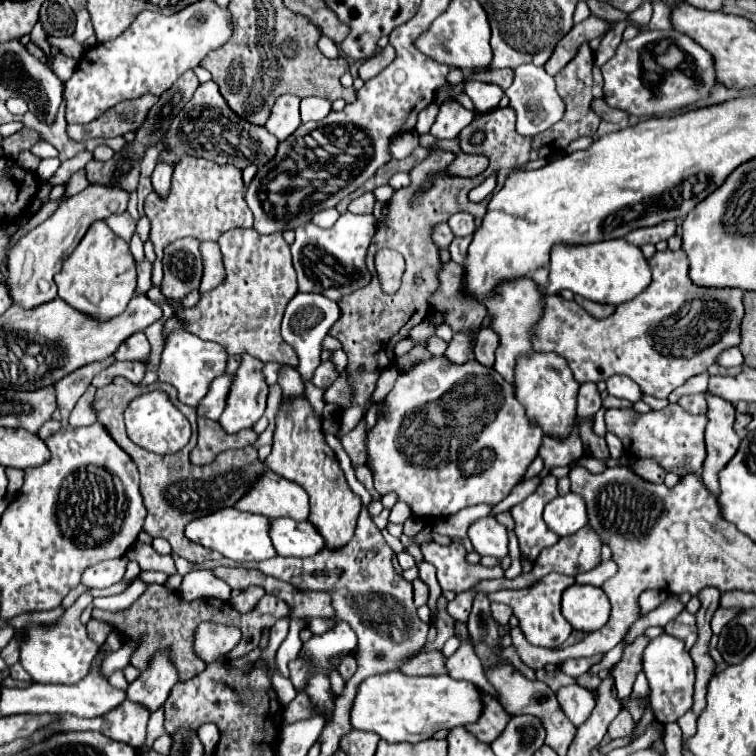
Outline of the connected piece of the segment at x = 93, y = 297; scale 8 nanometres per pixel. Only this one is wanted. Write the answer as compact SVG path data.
M95 221L77 249L55 275L59 297L73 309L89 315L95 321L105 321L119 315L135 293L135 261L129 245L115 235L105 221Z

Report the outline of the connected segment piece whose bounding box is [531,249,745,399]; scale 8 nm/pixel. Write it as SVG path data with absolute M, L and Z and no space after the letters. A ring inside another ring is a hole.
M683 249L679 251L657 251L649 259L653 271L653 283L629 303L623 303L607 319L593 319L585 309L575 301L565 301L561 295L545 297L543 313L537 323L531 327L533 349L535 351L555 351L567 359L573 377L579 383L585 381L605 381L611 375L631 377L641 391L665 399L675 387L683 385L689 377L707 371L711 363L717 363L721 351L737 347L741 343L741 321L745 317L743 291L741 289L717 289L717 287L699 287L689 277L689 261Z

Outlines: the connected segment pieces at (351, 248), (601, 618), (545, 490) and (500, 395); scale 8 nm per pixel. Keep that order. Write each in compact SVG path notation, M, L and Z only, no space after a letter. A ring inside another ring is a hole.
M345 213L331 229L321 229L313 223L297 227L297 239L291 245L293 265L299 277L299 289L303 293L321 293L333 301L341 301L345 295L365 287L373 279L365 265L367 249L377 233L377 219L373 215Z
M571 585L563 593L563 617L581 631L597 631L609 619L609 599L601 587Z
M545 475L543 483L533 495L529 495L523 503L511 507L521 555L529 557L531 561L535 561L541 549L551 547L559 541L559 537L553 531L549 531L543 521L543 509L555 497L557 497L557 479L553 475Z
M441 355L441 357L431 357L427 361L417 361L417 363L413 363L407 369L399 369L399 377L397 377L391 393L383 401L381 417L377 419L375 427L371 427L365 433L365 447L367 447L367 465L369 465L371 473L373 473L375 489L381 495L387 495L391 491L397 493L397 501L407 503L413 517L423 519L423 521L437 521L437 519L443 519L443 517L451 517L457 511L461 511L465 507L471 507L471 505L479 505L479 503L497 505L499 501L503 501L511 493L511 489L523 479L527 467L537 457L537 451L539 451L539 445L541 445L541 437L543 437L541 427L537 427L535 423L531 423L529 417L525 415L525 409L521 407L521 403L517 403L517 399L515 399L515 387L509 381L505 381L493 367L481 365L477 359L469 359L467 363L457 365L457 363L451 363L445 355ZM435 403L439 403L439 409L441 409L441 425L433 423L433 419L431 419L431 425L425 423L421 429L413 429L411 425L415 421L415 413L419 413L419 409L427 409L427 407L431 407Z

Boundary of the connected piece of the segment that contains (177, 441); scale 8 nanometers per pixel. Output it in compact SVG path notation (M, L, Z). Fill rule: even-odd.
M159 389L135 397L125 411L125 423L127 423L127 433L131 435L133 443L137 443L143 449L155 449L155 453L161 453L161 455L179 451L181 447L187 445L187 441L191 437L189 421L171 403L169 395Z

